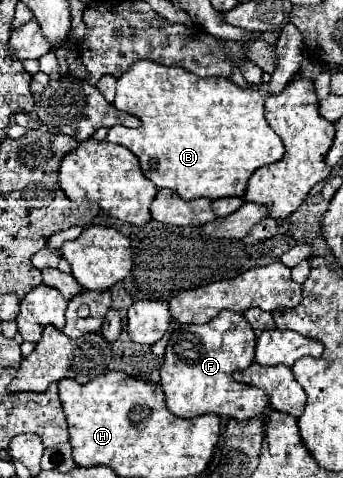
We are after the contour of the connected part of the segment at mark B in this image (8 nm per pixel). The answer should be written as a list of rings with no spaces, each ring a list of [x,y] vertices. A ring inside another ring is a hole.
[[[138,60],[118,78],[114,106],[122,112],[138,116],[142,126],[136,130],[110,128],[106,140],[132,150],[140,160],[144,176],[150,178],[158,188],[176,190],[182,200],[244,196],[252,172],[260,166],[274,164],[284,156],[280,136],[264,118],[262,94],[254,88],[242,90],[228,78],[198,78],[184,68],[168,68],[150,60]]]

